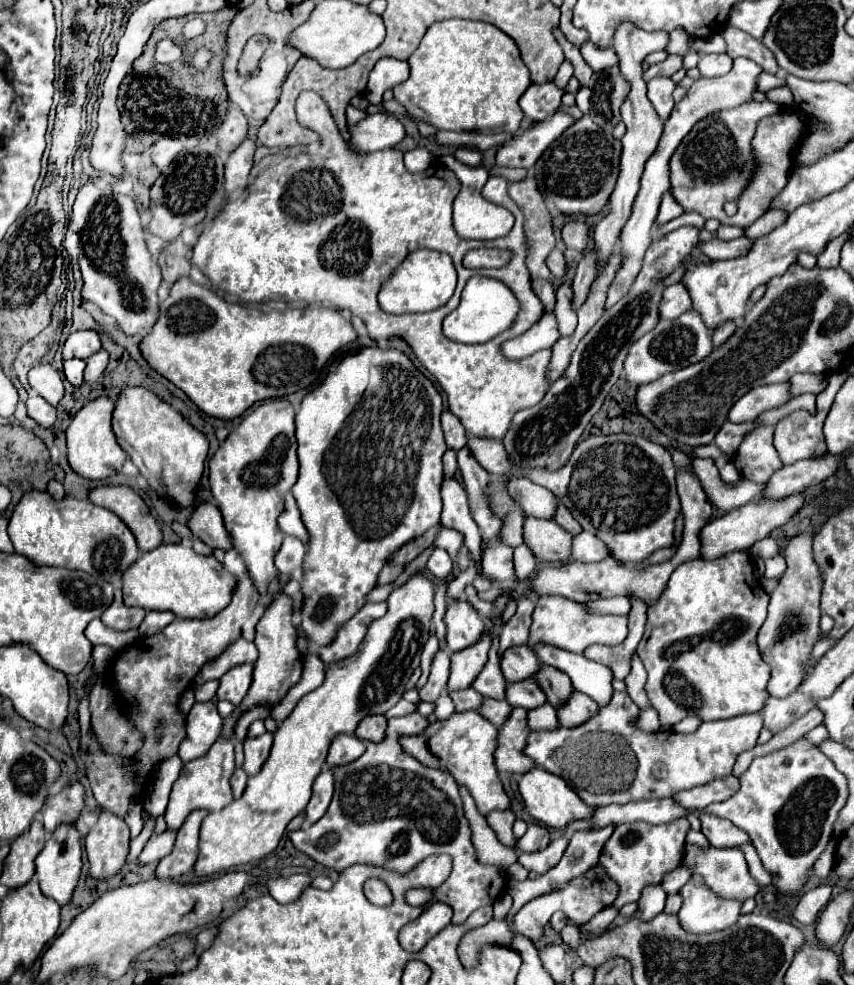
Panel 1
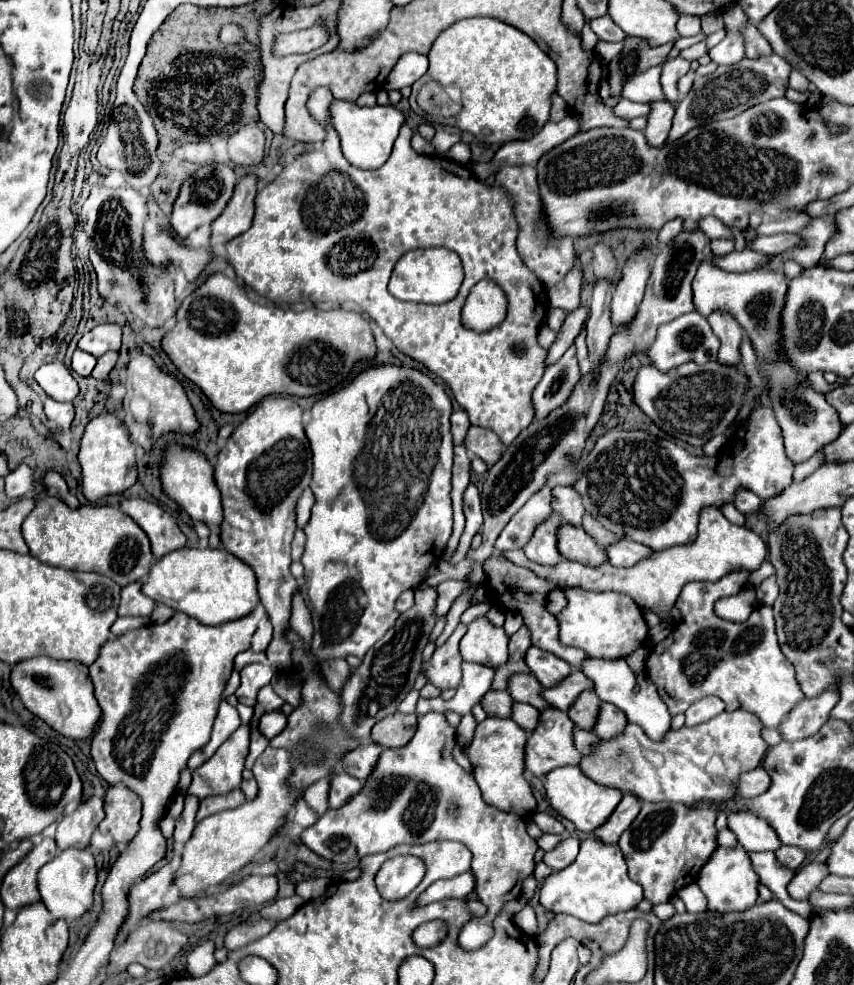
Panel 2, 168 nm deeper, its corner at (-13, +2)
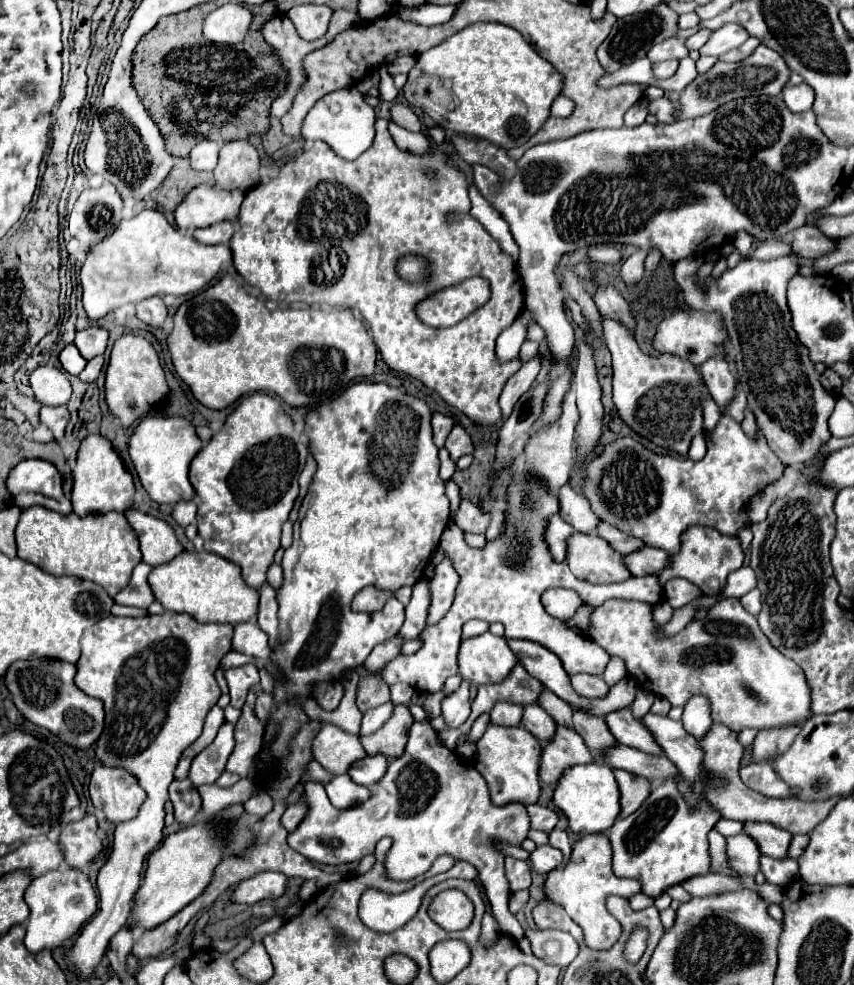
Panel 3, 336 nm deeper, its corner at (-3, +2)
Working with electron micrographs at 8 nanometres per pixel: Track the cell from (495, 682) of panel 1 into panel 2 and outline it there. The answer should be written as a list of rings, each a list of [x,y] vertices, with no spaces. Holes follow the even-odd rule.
[[[512,674],[508,678],[508,688],[506,690],[516,702],[532,704],[538,710],[548,706],[548,704],[544,704],[544,698],[540,698],[542,686],[532,674]]]

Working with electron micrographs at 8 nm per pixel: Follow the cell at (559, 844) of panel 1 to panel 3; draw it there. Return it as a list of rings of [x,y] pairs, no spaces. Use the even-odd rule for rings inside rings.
[[[538,846],[532,854],[530,854],[530,862],[532,862],[532,868],[538,872],[538,874],[548,874],[552,872],[560,862],[562,862],[562,852],[558,848],[552,848],[552,846]]]

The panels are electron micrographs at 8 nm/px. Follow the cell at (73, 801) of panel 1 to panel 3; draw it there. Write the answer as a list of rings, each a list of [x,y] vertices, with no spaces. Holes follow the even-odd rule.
[[[88,814],[78,822],[62,824],[60,844],[64,848],[64,860],[70,868],[84,870],[102,852],[102,842],[96,836],[96,830],[98,824],[94,814]]]

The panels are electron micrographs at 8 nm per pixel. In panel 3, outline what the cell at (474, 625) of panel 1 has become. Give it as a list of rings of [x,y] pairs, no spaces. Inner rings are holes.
[[[490,632],[476,638],[468,638],[460,644],[460,674],[466,682],[474,686],[502,682],[502,678],[506,678],[516,664],[518,658],[508,648],[506,640]]]

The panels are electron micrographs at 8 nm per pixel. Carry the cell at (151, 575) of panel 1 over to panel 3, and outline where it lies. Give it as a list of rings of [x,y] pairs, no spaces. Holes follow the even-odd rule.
[[[182,552],[168,564],[150,572],[150,586],[156,600],[172,612],[186,612],[198,622],[242,624],[258,612],[258,590],[248,586],[230,560],[210,552]]]

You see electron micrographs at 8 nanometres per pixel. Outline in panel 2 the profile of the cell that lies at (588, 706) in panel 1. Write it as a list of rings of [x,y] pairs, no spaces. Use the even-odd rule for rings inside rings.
[[[602,702],[592,732],[598,738],[614,738],[616,734],[620,734],[620,730],[624,726],[626,726],[624,712],[620,712],[620,708],[616,708],[616,706],[608,704],[608,702]]]

